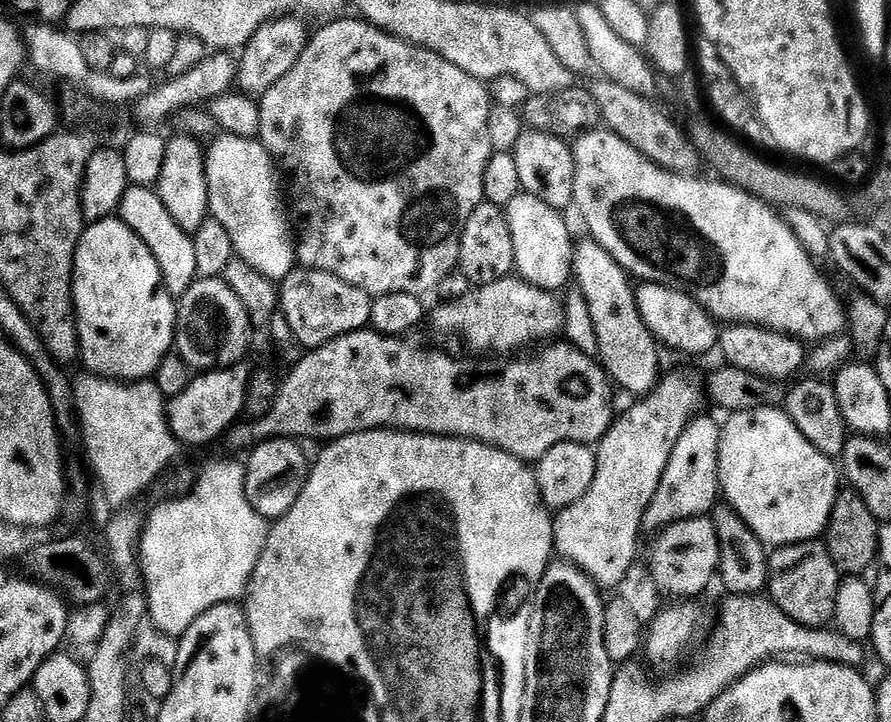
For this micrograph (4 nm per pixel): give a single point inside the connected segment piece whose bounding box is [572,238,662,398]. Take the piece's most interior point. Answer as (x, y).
(631, 359)

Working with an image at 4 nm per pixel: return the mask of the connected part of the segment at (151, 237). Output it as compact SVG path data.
M130 186L125 190L118 209L119 219L124 221L148 249L154 254L164 274L164 287L174 298L183 298L190 290L192 283L198 279L196 267L196 241L170 214L170 210L162 202L159 191L155 187L141 188Z

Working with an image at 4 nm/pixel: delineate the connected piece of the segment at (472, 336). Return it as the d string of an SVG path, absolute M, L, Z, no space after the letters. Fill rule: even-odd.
M515 275L505 276L503 280L495 280L471 289L465 296L444 304L436 313L431 313L432 332L436 336L449 336L452 340L461 340L472 352L480 356L508 356L527 344L536 344L539 340L552 340L564 328L564 304L555 291L540 288L537 284L529 284Z

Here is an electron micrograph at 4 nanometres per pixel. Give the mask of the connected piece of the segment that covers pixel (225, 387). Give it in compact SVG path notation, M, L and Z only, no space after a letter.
M244 366L204 370L191 380L186 390L172 398L166 408L168 425L181 445L208 444L220 435L221 439L241 419L240 411L245 411L249 379L249 369Z

